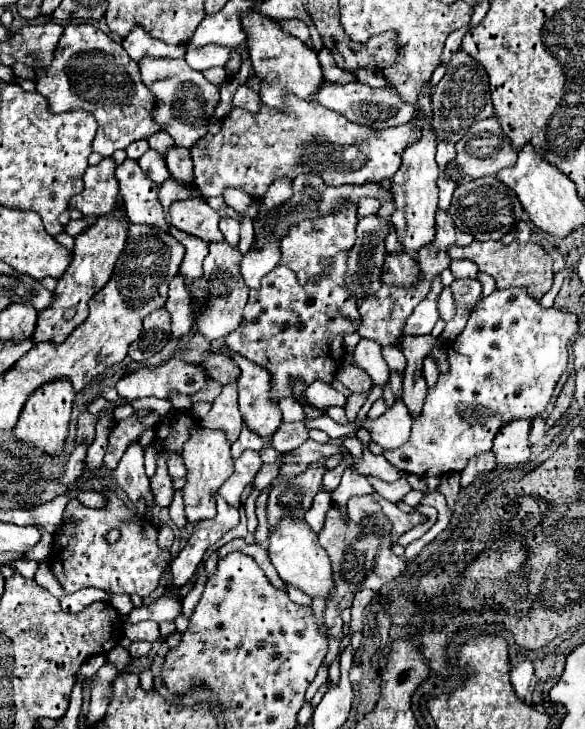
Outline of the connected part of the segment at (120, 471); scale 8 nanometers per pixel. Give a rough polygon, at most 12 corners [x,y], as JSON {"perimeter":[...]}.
{"perimeter":[[139,444],[127,448],[109,478],[133,504],[155,506]]}

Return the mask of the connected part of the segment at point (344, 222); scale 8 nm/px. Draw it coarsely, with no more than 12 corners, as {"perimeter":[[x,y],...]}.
{"perimeter":[[357,204],[289,224],[281,264],[301,286],[355,244]]}

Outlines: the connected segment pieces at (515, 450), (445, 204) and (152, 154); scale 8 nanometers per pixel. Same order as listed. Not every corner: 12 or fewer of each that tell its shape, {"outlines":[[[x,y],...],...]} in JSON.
{"outlines":[[[513,420],[497,432],[497,466],[513,470],[531,456],[529,420]],[[440,173],[437,186],[439,209],[451,204],[457,182]],[[147,150],[139,158],[143,172],[163,184],[171,178],[165,160]]]}

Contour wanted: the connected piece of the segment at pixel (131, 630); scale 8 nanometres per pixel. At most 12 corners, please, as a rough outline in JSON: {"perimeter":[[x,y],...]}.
{"perimeter":[[145,620],[125,626],[125,638],[155,642],[159,624]]}

